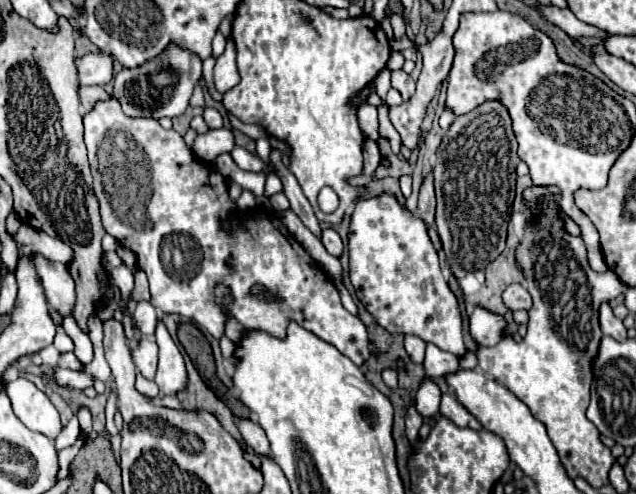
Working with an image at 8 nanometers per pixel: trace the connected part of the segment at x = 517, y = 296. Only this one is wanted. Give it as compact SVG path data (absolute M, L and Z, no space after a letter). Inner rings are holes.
M511 284L507 286L507 290L503 292L503 302L509 310L529 310L531 308L531 296L529 292L521 286L521 284Z

